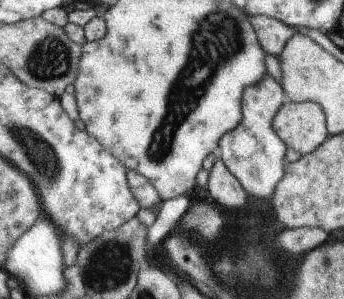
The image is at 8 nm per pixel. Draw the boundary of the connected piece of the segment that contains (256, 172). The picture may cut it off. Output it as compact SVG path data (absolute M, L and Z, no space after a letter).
M265 74L261 83L245 90L242 99L242 122L230 132L227 132L219 143L219 158L240 180L250 197L272 198L278 183L284 178L286 150L288 145L278 136L273 127L274 117L281 110L281 106L288 102L285 88L274 76Z

